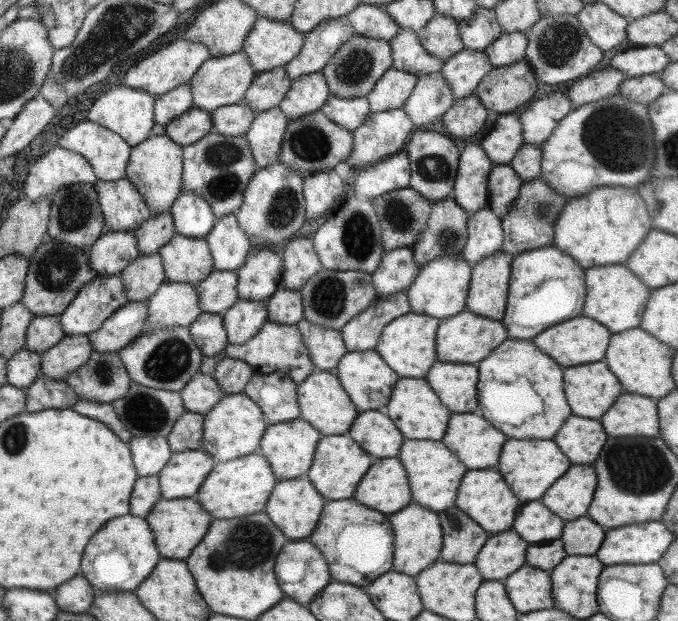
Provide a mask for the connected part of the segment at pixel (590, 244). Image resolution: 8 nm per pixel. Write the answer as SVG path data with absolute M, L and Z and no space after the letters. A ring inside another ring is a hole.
M597 187L565 203L553 224L550 246L569 255L583 270L603 265L621 265L652 228L643 200L631 188Z

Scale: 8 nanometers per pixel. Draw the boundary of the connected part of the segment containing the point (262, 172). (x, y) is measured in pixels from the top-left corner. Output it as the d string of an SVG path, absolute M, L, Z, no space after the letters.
M279 162L258 169L243 190L243 200L235 217L251 245L261 244L263 248L271 248L285 238L294 238L306 221L302 178Z

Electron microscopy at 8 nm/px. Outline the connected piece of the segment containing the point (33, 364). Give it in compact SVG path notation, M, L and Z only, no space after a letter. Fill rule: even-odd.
M25 348L6 360L6 382L18 389L26 389L40 372L41 356Z

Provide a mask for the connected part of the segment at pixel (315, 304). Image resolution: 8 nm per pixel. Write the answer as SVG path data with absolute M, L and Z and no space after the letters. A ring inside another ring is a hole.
M321 269L313 274L299 290L302 318L331 330L341 330L349 319L365 310L377 300L369 273L352 270Z

